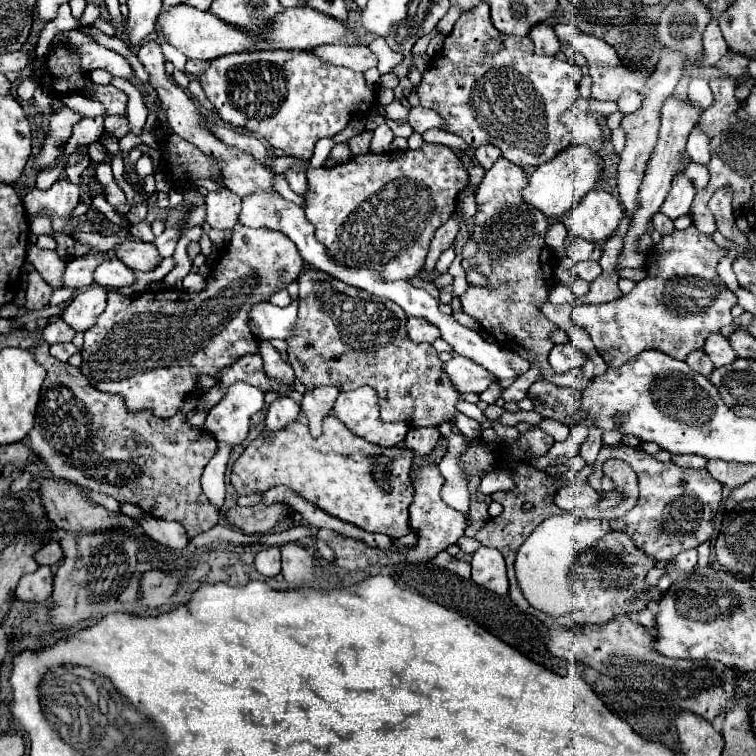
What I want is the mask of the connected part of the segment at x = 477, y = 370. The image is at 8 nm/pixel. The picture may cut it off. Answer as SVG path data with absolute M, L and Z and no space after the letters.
M454 355L450 361L446 361L442 369L460 393L482 393L490 381L494 381L494 375L490 375L484 367L460 355Z

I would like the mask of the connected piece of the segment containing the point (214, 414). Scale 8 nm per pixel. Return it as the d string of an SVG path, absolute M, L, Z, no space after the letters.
M232 383L218 405L208 411L204 429L218 441L238 445L246 439L250 417L264 407L264 393L250 383Z

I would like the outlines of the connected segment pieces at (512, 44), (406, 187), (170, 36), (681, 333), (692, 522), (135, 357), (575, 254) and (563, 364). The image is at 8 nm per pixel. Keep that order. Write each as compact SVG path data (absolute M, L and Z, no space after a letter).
M482 1L478 7L474 7L474 11L466 11L466 15L460 15L460 19L458 19L456 25L454 25L454 31L446 37L442 51L432 59L430 69L422 75L422 85L420 85L418 91L416 91L416 95L418 95L418 99L420 99L420 105L438 111L438 113L446 119L446 123L450 123L450 127L454 127L452 133L460 135L470 147L494 145L494 147L498 147L498 149L502 151L502 157L506 157L508 161L512 161L512 163L518 165L518 167L538 167L538 165L542 165L542 163L548 163L548 161L552 161L560 151L564 151L564 149L570 147L570 145L586 145L586 147L590 147L590 149L594 151L594 155L598 155L598 157L602 159L602 151L604 151L604 141L606 141L606 137L604 137L604 133L602 133L602 125L600 125L600 121L598 121L598 115L596 115L596 113L584 113L584 111L580 111L580 109L574 105L576 99L578 99L578 83L580 83L580 79L582 79L578 65L574 65L574 63L570 63L570 61L560 61L560 59L556 59L556 57L536 55L536 53L534 53L534 47L532 47L532 41L530 41L528 37L514 37L514 35L500 35L500 39L506 43L506 47L504 47L502 51L498 51L498 53L486 53L482 45L484 45L486 39L492 39L492 37L498 37L498 31L494 29L494 25L492 25L492 21L490 21L490 7L488 7L486 1Z
M424 143L412 151L388 151L388 153L364 153L352 157L344 165L334 169L312 169L308 175L306 193L306 217L316 225L316 239L326 243L334 251L336 259L350 263L350 267L376 267L384 279L410 279L418 275L430 249L434 231L450 219L456 211L456 199L468 185L466 167L454 157L454 153L436 143Z
M174 5L164 7L162 15L158 15L158 27L162 29L164 37L182 51L188 59L216 59L230 53L244 53L244 51L274 51L274 49L296 49L306 51L318 45L362 45L364 41L350 29L346 21L334 19L326 13L320 13L312 7L290 7L276 13L270 23L262 31L248 31L242 27L234 27L212 11L200 11L190 5Z
M688 227L684 231L676 231L674 235L664 235L658 245L652 247L646 259L646 279L636 283L636 289L630 293L610 301L610 303L598 303L598 305L578 305L572 313L574 323L584 329L590 339L594 341L594 347L602 355L608 367L620 367L630 357L646 351L646 349L658 349L674 359L686 359L686 355L694 349L702 349L706 335L712 331L722 331L732 323L730 309L736 305L736 295L724 285L724 281L716 273L718 259L724 255L720 247L712 241L710 235L702 235L696 231L696 227Z
M618 444L618 446L603 446L599 452L598 459L596 459L593 464L594 471L592 471L592 475L588 477L588 482L590 486L594 488L600 495L598 499L598 507L604 511L604 509L614 509L616 505L620 505L622 503L622 499L624 499L624 495L620 495L620 493L616 493L616 491L610 491L610 493L606 493L606 491L602 490L601 487L601 478L603 476L602 465L606 461L606 459L617 457L627 463L632 465L632 469L636 471L636 475L638 475L638 485L640 485L640 497L638 497L638 503L636 503L636 507L628 513L628 515L624 515L624 517L620 517L620 519L614 519L612 521L612 525L614 525L614 531L620 531L620 533L624 533L624 535L628 535L628 537L632 537L632 541L642 549L642 551L646 551L648 555L652 555L656 561L670 561L672 557L676 557L678 553L682 553L682 551L688 551L688 549L696 549L698 545L702 545L704 541L710 541L712 539L712 535L714 535L714 517L716 517L716 513L718 513L718 505L720 505L720 501L722 501L722 483L718 483L706 469L684 469L684 467L678 467L678 465L674 465L674 463L662 463L662 461L658 461L658 459L654 459L654 457L650 457L642 447L629 447L624 444Z
M238 223L232 229L232 239L222 249L222 257L220 261L216 261L202 291L190 293L160 289L146 291L140 297L130 299L120 295L118 289L112 289L104 313L96 319L96 325L84 333L84 361L80 369L94 387L106 393L122 395L130 411L152 411L158 417L170 417L180 409L184 397L194 391L198 377L216 377L218 371L234 365L240 357L258 353L258 339L248 327L252 307L260 301L268 301L276 291L296 281L302 269L304 261L298 255L294 243L286 239L286 235L270 231L266 227L252 229Z
M574 237L572 247L568 249L568 261L578 263L578 261L598 261L602 257L602 245L598 243L586 243L584 239Z
M572 341L554 345L554 349L548 355L548 363L556 375L562 375L562 373L568 373L570 369L582 367L584 361L586 361L586 355L580 349L576 349L576 345Z

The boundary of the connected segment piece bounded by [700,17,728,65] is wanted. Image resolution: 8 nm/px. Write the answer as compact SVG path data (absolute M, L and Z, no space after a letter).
M712 17L702 39L704 39L704 51L708 57L700 65L716 65L718 59L728 51L728 43L724 41L720 27L718 27L718 17Z

